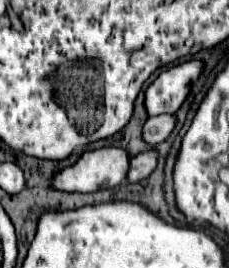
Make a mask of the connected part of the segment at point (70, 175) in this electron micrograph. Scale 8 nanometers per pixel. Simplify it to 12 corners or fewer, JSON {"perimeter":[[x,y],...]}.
{"perimeter":[[121,148],[85,150],[49,186],[89,194],[125,180]]}

